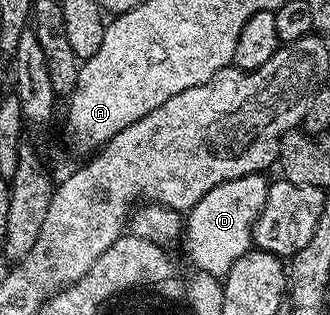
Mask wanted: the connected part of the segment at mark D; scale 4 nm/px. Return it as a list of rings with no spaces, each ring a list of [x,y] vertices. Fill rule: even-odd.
[[[241,173],[236,177],[226,178],[223,185],[213,185],[211,193],[207,193],[187,213],[184,220],[183,244],[193,267],[198,271],[206,271],[216,277],[224,277],[235,261],[243,257],[254,246],[253,227],[257,223],[259,213],[267,201],[270,180],[261,173]]]

